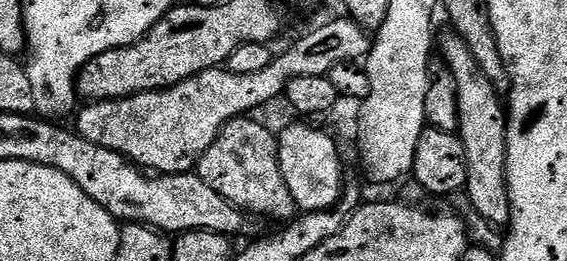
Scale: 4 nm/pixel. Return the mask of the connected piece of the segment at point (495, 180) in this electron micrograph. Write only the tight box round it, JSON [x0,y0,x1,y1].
[438,33,512,228]

